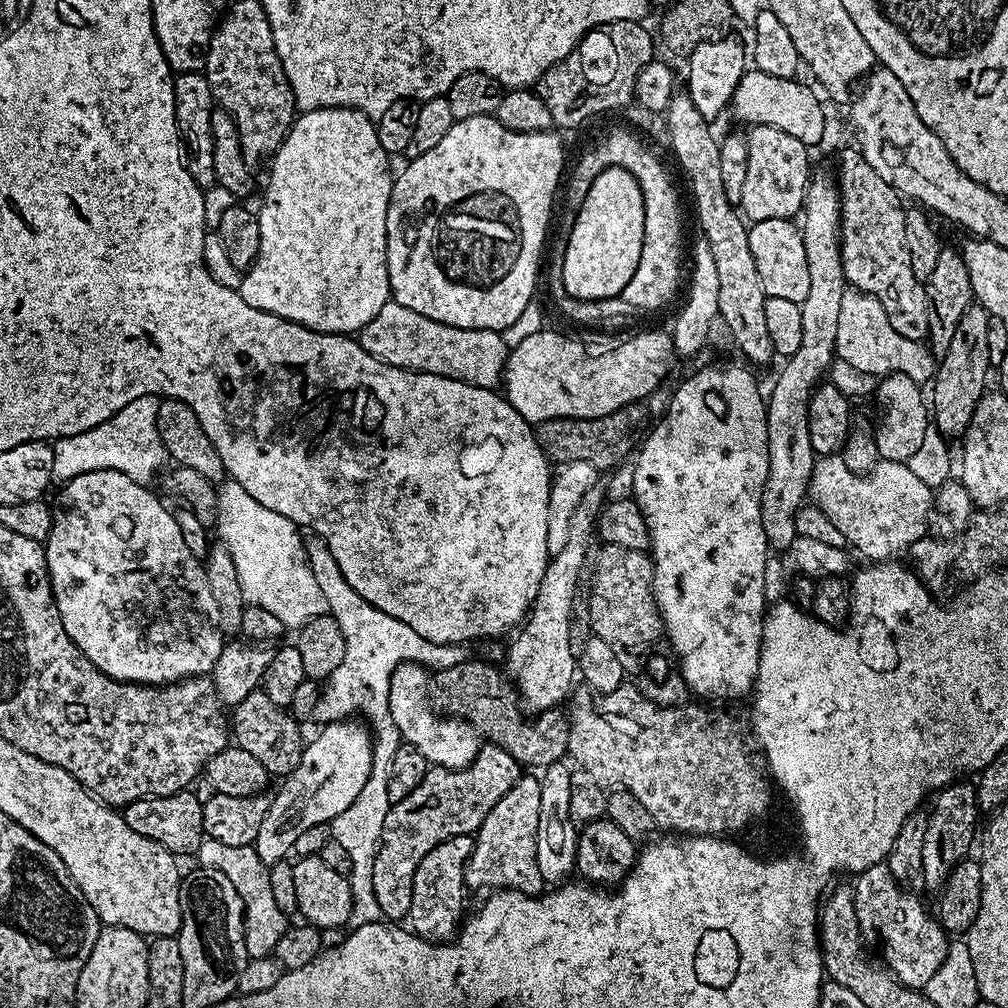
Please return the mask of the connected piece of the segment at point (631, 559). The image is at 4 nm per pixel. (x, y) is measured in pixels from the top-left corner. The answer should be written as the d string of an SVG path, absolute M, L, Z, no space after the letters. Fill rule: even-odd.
M604 544L601 549L596 573L592 576L592 593L586 597L592 635L602 638L602 642L614 649L625 673L636 674L645 667L645 654L653 651L652 643L659 636L661 639L664 632L656 601L656 565L648 552L626 550L613 544Z

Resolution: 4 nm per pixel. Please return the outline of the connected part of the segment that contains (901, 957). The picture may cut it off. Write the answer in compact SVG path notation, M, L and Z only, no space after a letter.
M884 862L863 868L861 872L855 873L853 880L856 881L850 885L850 891L861 941L868 946L873 944L880 951L879 959L901 984L917 990L925 989L930 978L934 976L934 970L938 970L938 966L944 961L950 943L939 919L929 909L929 913L924 909L923 902L914 893L903 888L904 884L892 876Z

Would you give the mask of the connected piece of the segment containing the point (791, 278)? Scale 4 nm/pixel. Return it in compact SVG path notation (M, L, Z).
M791 219L755 221L748 229L750 254L754 254L754 266L758 278L762 278L765 296L787 298L788 301L801 305L806 294L810 294L810 270L806 258L804 233L799 227L792 225Z

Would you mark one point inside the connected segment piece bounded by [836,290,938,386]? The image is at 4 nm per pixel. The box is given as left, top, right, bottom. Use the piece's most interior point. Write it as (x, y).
(864, 338)

